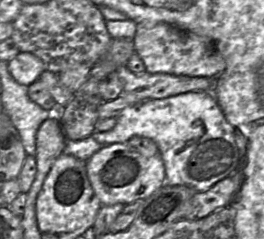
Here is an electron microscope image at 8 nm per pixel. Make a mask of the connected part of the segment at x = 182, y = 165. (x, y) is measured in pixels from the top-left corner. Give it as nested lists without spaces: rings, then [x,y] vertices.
[[[187,92],[158,100],[146,100],[125,108],[117,117],[116,125],[107,132],[94,132],[91,137],[103,146],[126,143],[134,136],[153,140],[165,167],[164,184],[185,185],[197,192],[205,192],[228,177],[237,167],[239,151],[232,126],[226,120],[211,92]]]

